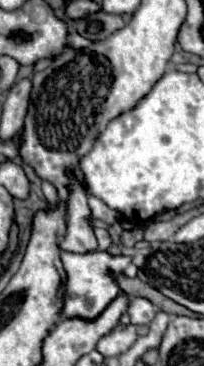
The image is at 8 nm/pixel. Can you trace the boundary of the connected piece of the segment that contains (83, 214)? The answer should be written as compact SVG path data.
M73 178L73 188L69 194L69 222L67 236L61 242L61 250L75 254L91 254L97 252L97 238L93 232L93 216L87 204L87 192Z

